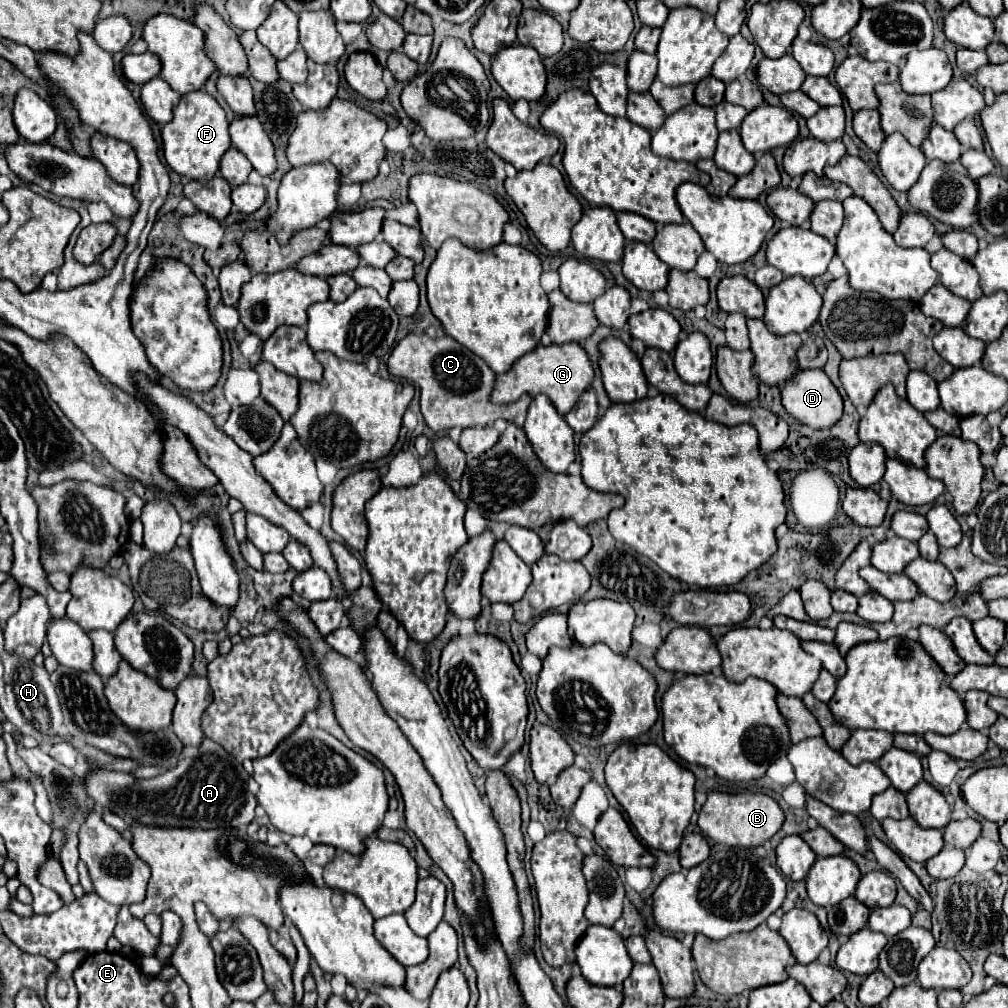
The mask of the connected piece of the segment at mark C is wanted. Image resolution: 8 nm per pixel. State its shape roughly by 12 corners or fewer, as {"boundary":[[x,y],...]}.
{"boundary":[[409,333],[387,367],[421,389],[433,431],[523,427],[531,397],[493,405],[495,373],[449,335]]}

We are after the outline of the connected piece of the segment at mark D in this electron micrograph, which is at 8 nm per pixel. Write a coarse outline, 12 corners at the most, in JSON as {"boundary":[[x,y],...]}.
{"boundary":[[823,369],[781,387],[785,411],[813,429],[843,415],[843,397]]}

